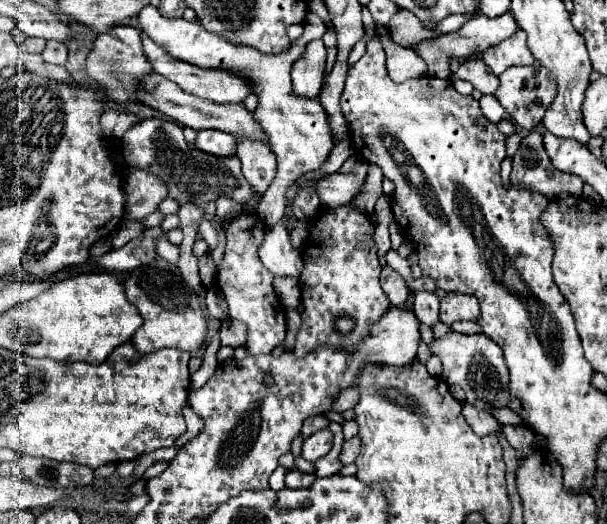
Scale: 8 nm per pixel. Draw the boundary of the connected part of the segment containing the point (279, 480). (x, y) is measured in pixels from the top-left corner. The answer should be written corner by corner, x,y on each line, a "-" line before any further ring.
279,466
279,468
271,474
271,478
269,478
269,486
271,486
271,490
279,492
279,490
285,488
285,474
287,474
287,470
285,470
283,466

